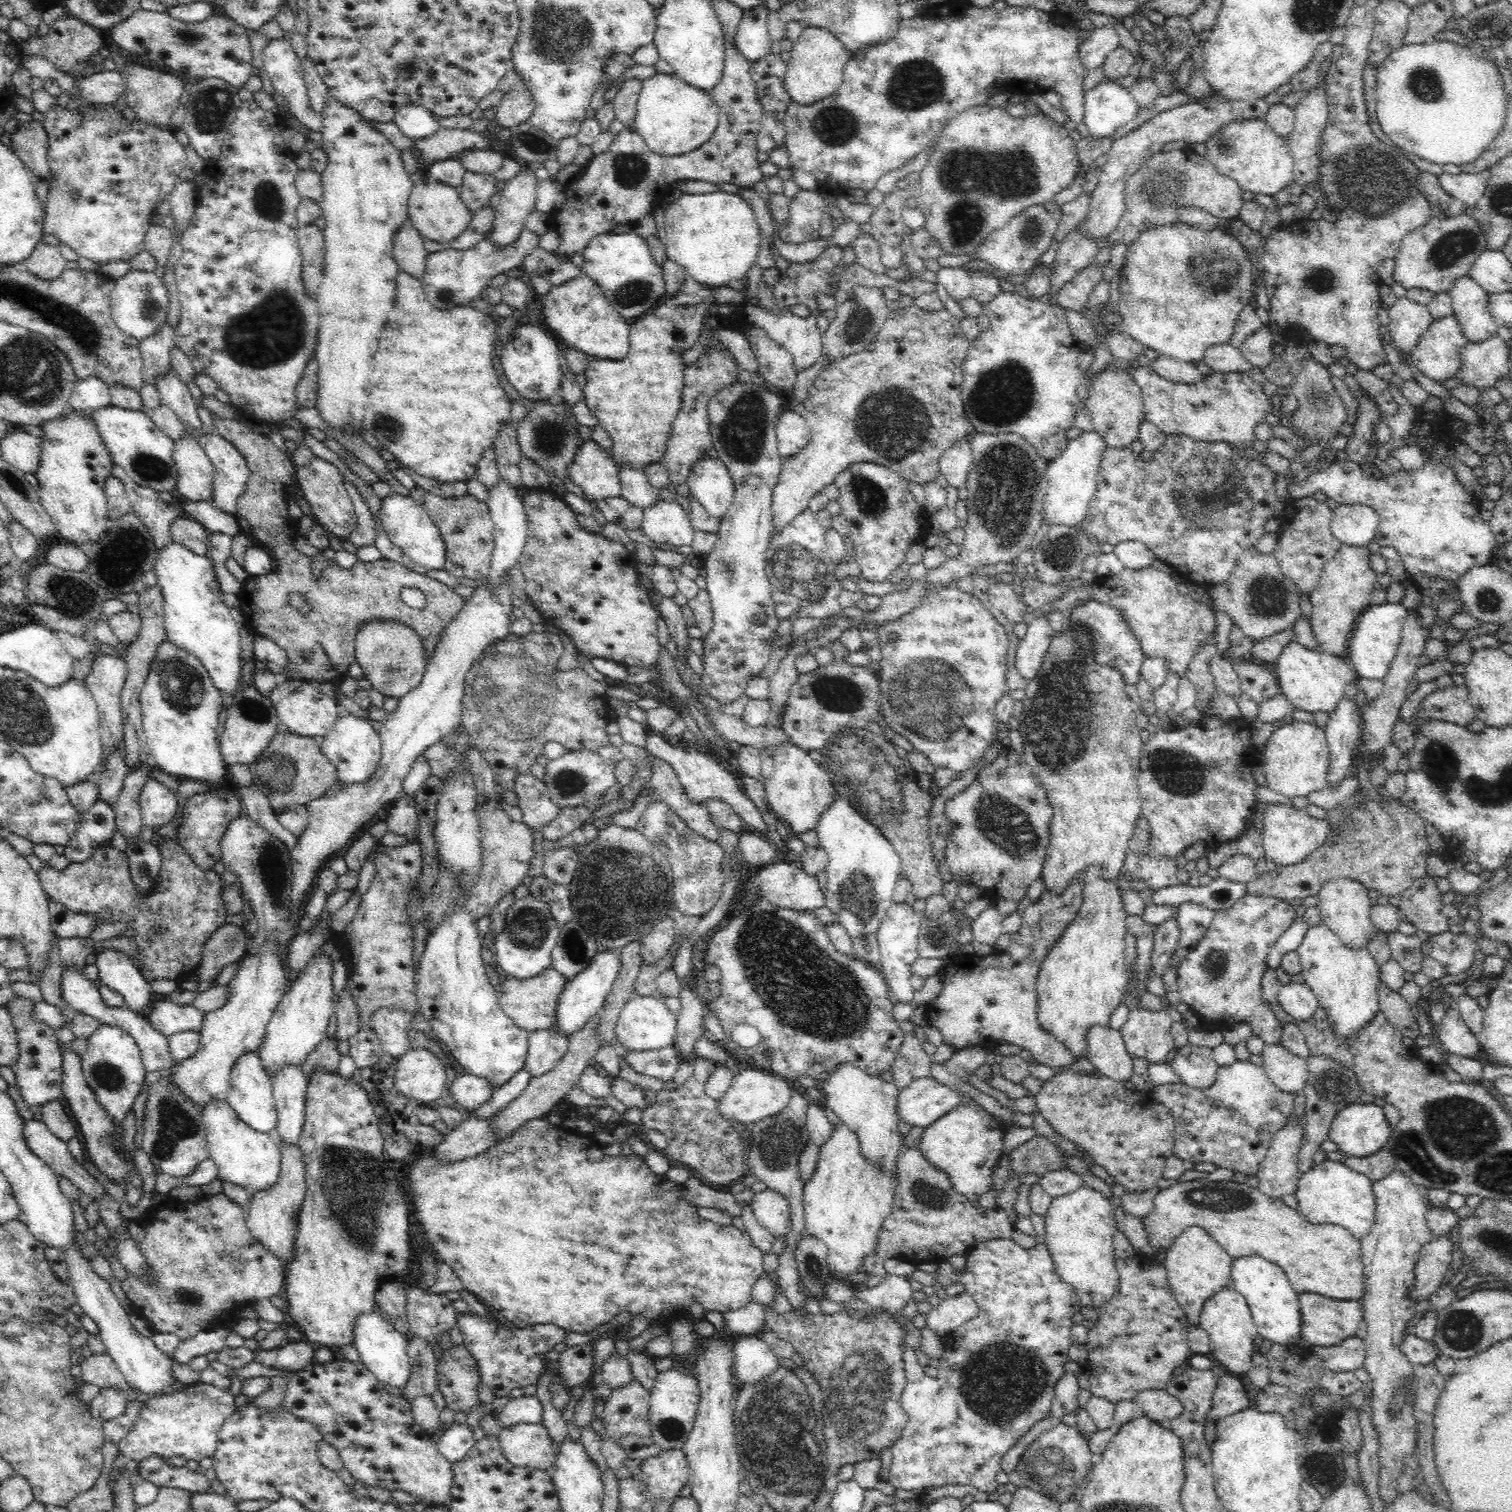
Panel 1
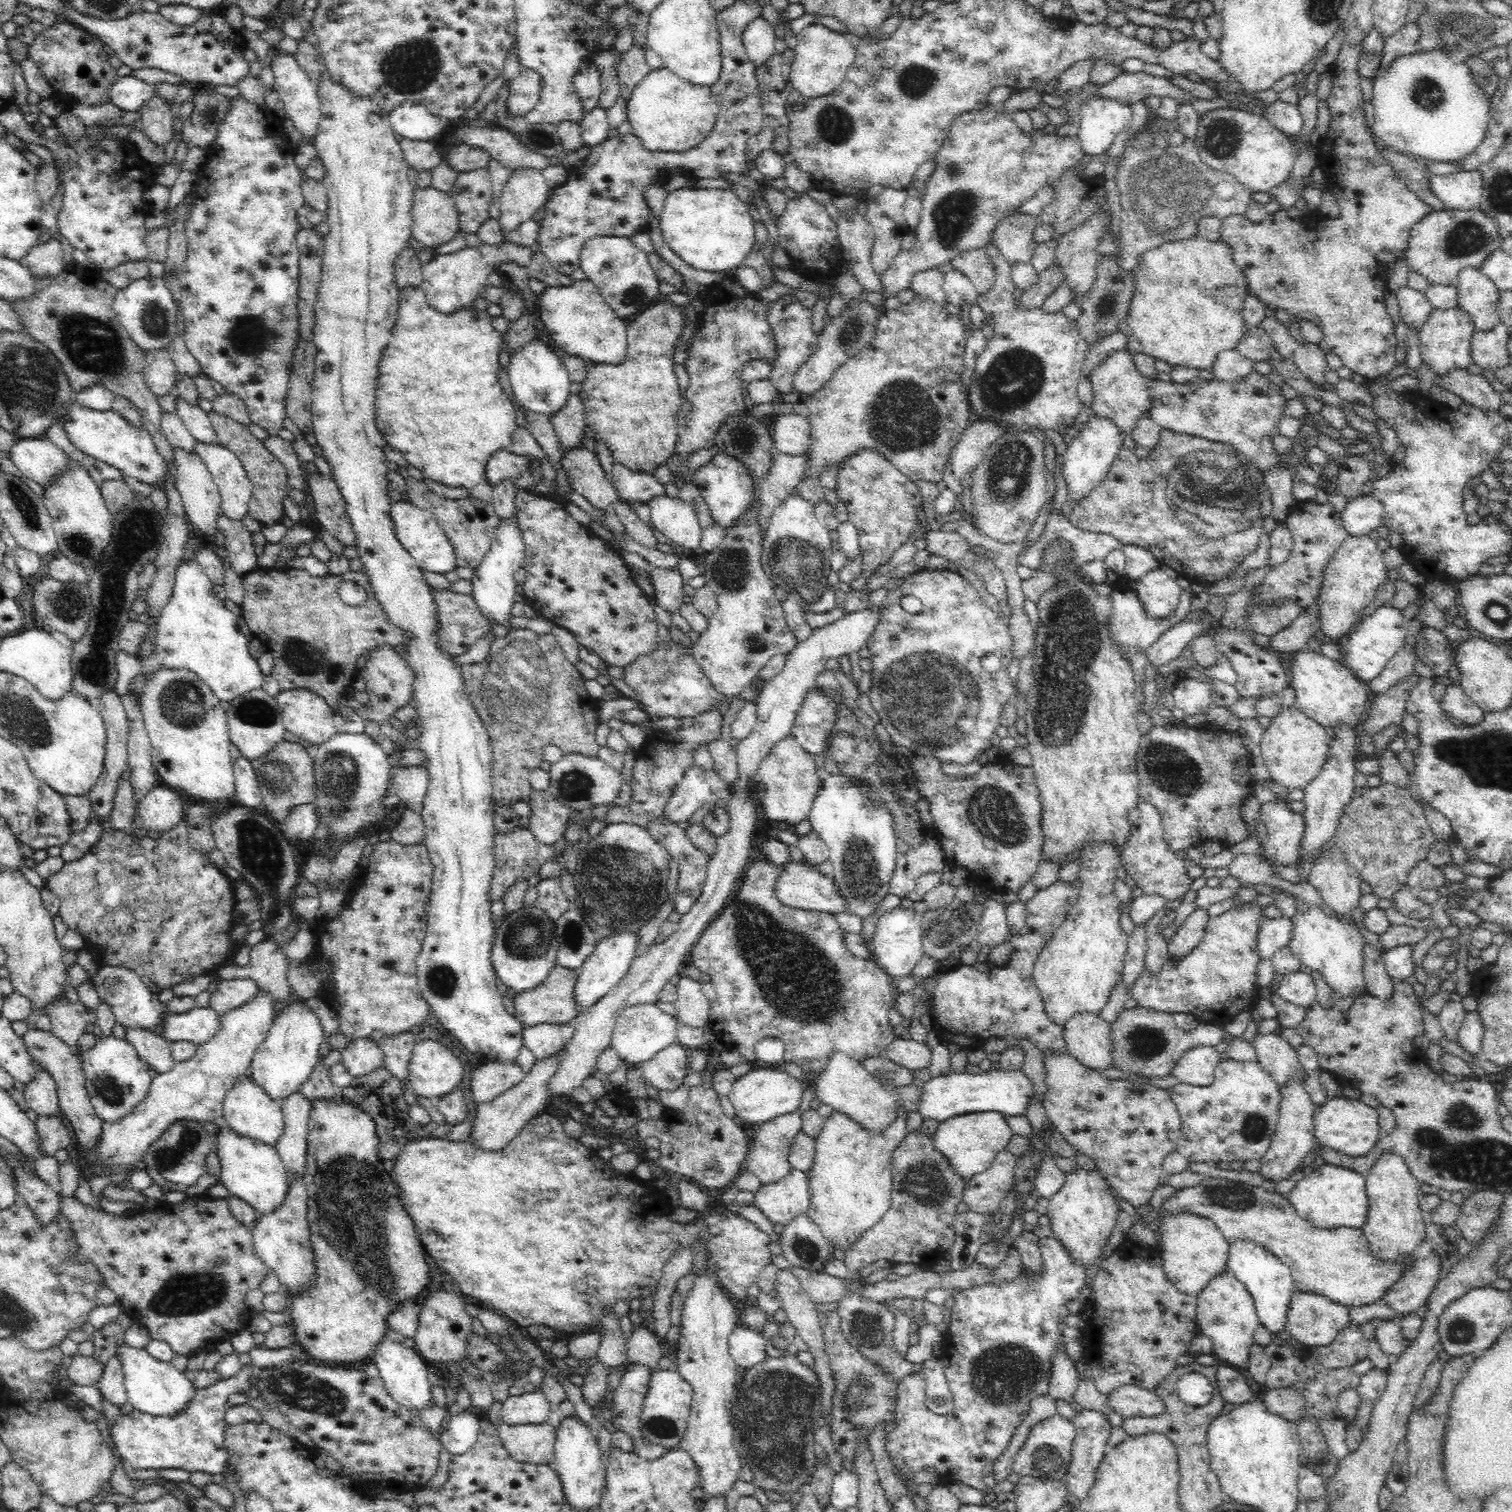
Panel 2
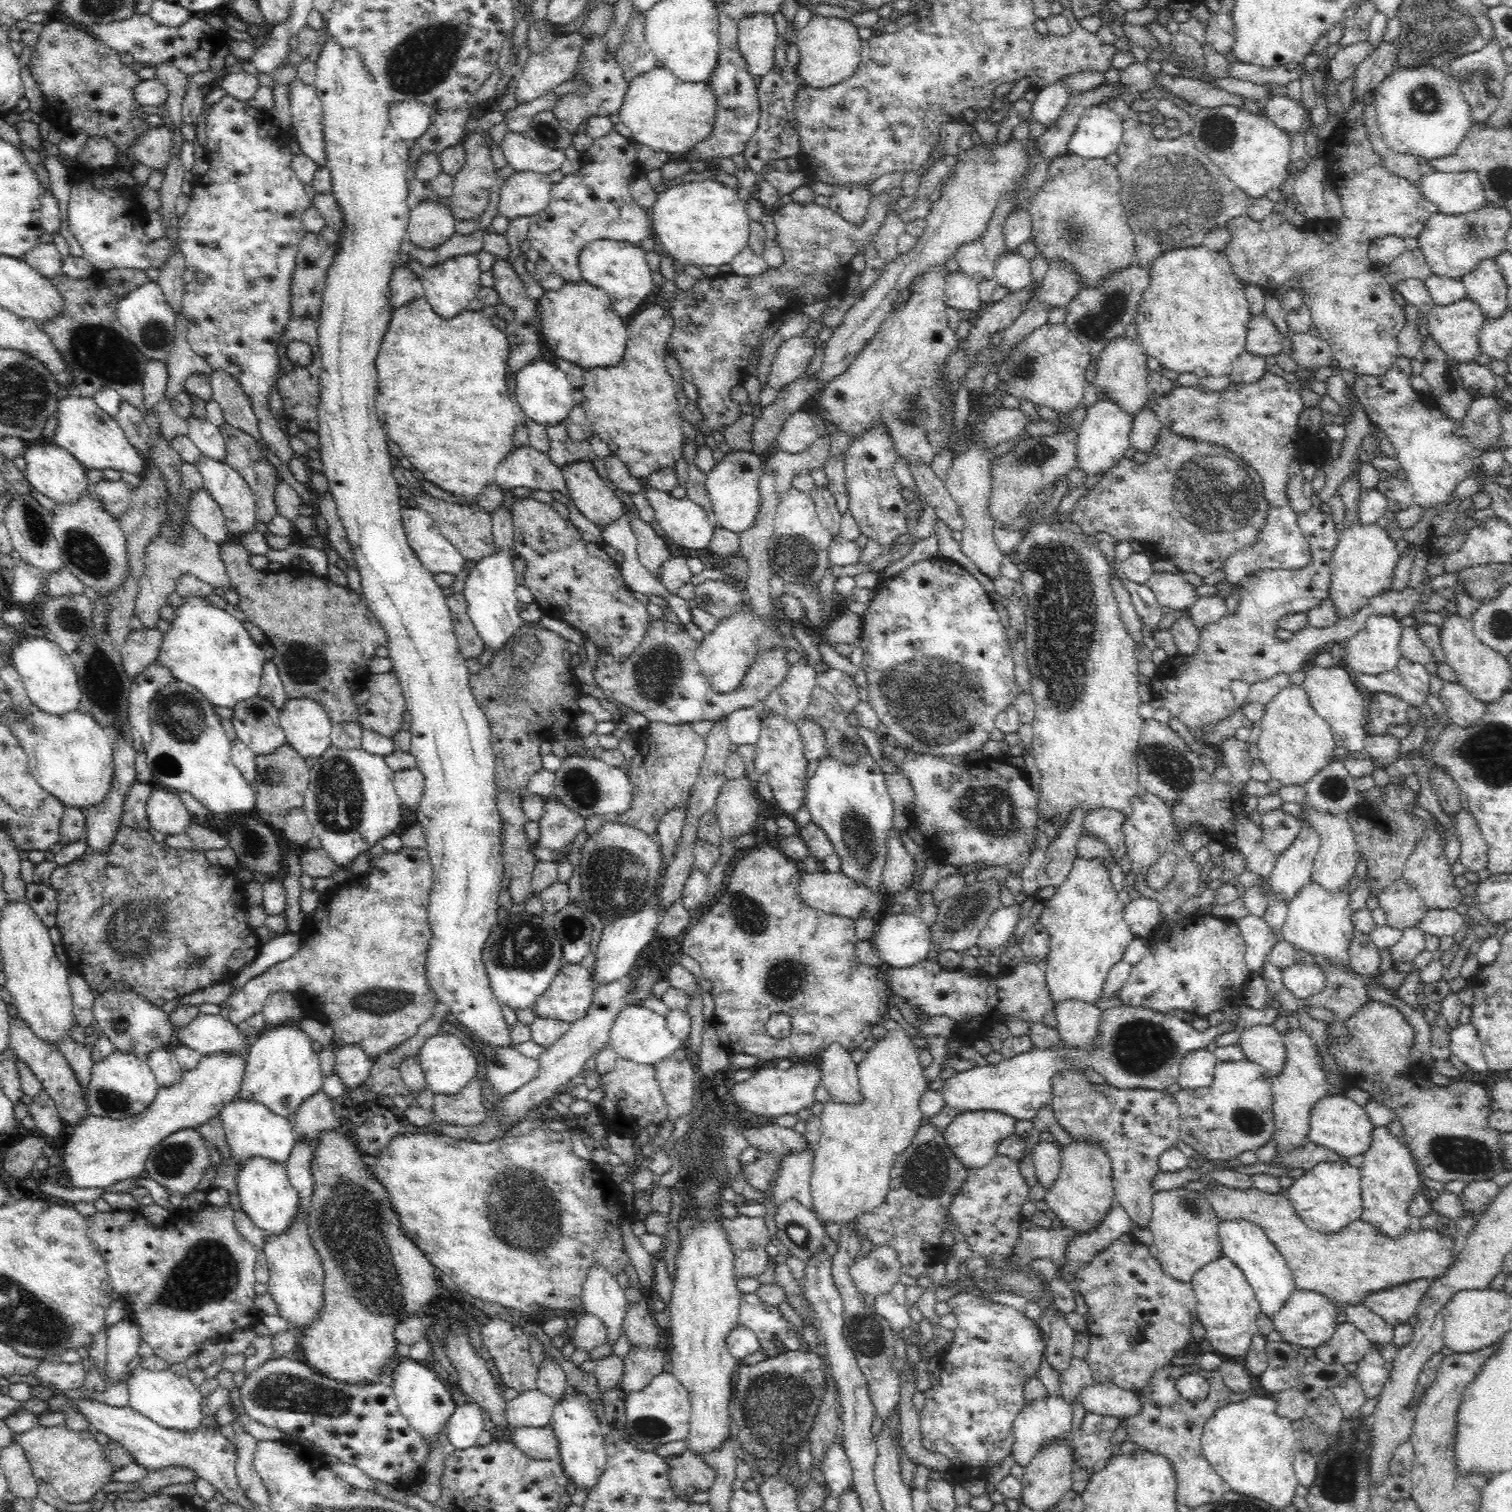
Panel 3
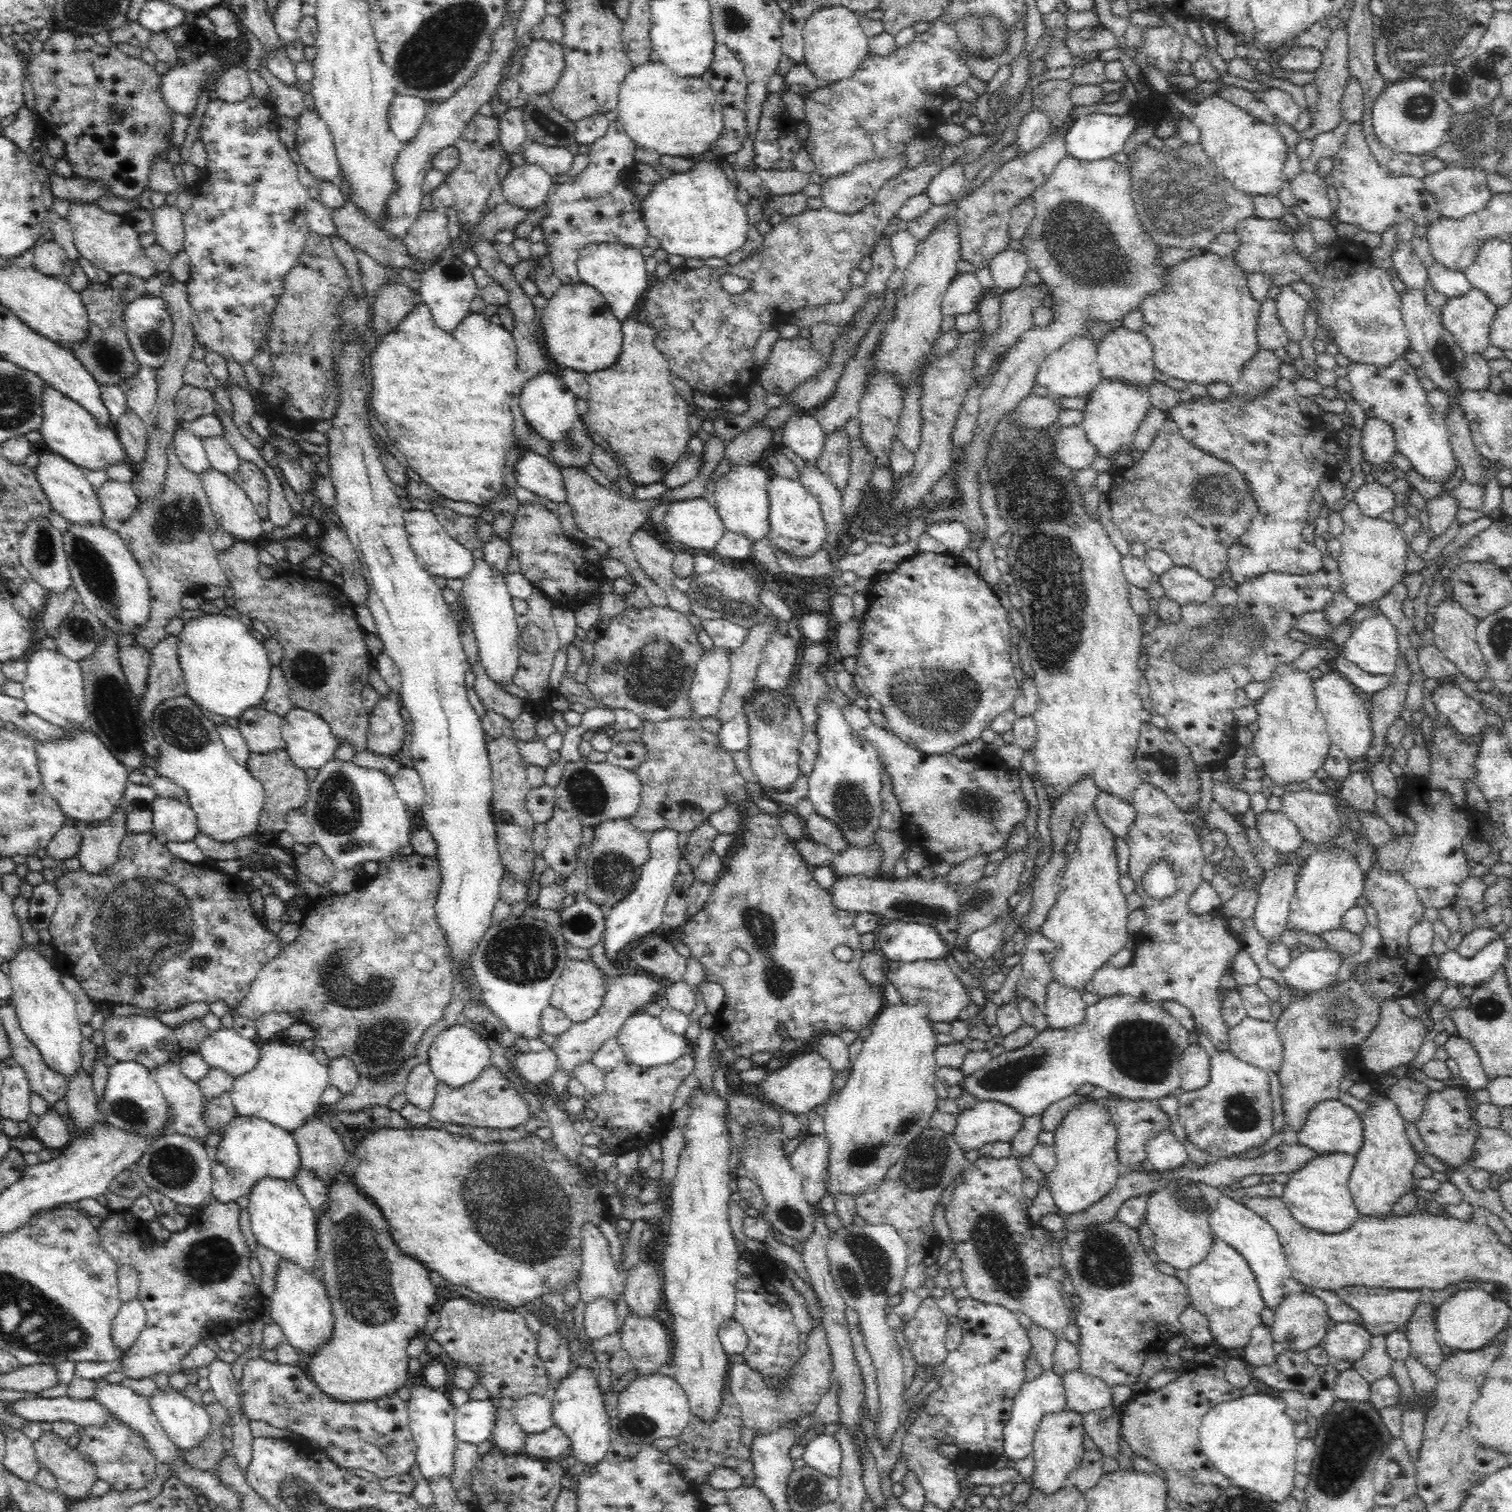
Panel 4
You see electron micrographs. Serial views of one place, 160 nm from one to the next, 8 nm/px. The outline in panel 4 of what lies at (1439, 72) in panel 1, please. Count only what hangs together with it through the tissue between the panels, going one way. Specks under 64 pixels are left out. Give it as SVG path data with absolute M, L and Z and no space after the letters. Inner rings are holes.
M1400 80L1388 85L1374 101L1371 119L1374 134L1380 144L1395 154L1424 154L1427 160L1435 157L1434 150L1448 138L1452 117L1450 105L1427 80Z

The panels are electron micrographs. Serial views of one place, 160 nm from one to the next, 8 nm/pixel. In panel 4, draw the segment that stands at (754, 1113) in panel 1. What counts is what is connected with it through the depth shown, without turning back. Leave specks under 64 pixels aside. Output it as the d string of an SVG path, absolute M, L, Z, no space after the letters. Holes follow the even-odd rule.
M818 1051L799 1055L778 1070L767 1072L766 1078L758 1083L762 1095L770 1104L794 1115L806 1114L816 1106L824 1106L832 1096L834 1084L832 1065Z

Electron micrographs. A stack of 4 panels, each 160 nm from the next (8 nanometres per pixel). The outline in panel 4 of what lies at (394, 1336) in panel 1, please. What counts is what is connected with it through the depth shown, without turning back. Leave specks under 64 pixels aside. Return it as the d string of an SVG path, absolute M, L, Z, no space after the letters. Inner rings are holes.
M412 1379L409 1386L410 1400L408 1400L408 1417L417 1453L415 1462L420 1468L424 1480L432 1484L438 1478L452 1478L454 1474L454 1454L456 1452L455 1410L450 1405L443 1390L427 1388L421 1379Z

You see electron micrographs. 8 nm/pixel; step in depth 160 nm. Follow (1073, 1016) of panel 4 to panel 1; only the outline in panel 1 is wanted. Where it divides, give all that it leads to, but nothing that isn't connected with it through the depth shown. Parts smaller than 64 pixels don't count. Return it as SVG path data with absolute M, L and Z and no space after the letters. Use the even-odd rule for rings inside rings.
M1094 1024L1092 1028L1088 1028L1084 1042L1083 1056L1090 1064L1094 1064L1094 1068L1114 1080L1130 1080L1133 1073L1132 1058L1126 1054L1124 1041L1118 1030Z

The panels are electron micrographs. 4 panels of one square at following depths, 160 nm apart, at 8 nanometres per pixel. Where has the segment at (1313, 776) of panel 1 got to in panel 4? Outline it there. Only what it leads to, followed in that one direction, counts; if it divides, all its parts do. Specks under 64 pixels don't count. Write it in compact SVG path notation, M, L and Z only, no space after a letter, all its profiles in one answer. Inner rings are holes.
M1292 661L1276 663L1271 669L1271 674L1266 681L1264 694L1252 704L1257 712L1256 724L1258 730L1252 740L1252 749L1262 760L1262 767L1266 776L1271 778L1278 786L1298 786L1304 784L1308 778L1324 765L1332 744L1330 735L1327 734L1325 718L1316 706L1316 695L1313 685L1315 680L1310 678L1308 671L1296 667Z

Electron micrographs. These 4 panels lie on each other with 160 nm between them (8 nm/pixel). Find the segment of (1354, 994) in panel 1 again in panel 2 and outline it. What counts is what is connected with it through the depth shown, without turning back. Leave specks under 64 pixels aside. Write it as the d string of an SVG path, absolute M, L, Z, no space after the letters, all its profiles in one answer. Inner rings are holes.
M1310 906L1304 912L1296 912L1291 917L1292 935L1288 947L1295 956L1306 967L1322 974L1326 984L1332 989L1340 991L1342 995L1351 993L1358 989L1360 994L1364 994L1365 980L1363 979L1362 948L1364 948L1364 938L1359 934L1358 929L1350 919L1338 916L1328 916L1322 906Z

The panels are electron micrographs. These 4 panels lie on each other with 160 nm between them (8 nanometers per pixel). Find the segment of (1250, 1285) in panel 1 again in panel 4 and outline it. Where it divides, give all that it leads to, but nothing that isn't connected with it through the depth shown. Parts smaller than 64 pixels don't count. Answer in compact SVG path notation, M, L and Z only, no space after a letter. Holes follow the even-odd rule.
M1221 1189L1216 1208L1213 1208L1208 1220L1213 1236L1224 1239L1248 1261L1248 1265L1256 1275L1265 1306L1274 1310L1287 1296L1303 1290L1303 1285L1292 1276L1291 1268L1288 1267L1276 1229L1263 1216L1248 1208L1248 1205L1240 1203L1237 1196L1233 1197Z

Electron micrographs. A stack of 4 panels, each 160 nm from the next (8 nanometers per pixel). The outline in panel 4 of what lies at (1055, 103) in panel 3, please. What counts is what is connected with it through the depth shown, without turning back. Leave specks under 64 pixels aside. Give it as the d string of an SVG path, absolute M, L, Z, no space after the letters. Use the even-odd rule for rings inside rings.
M1035 109L1022 118L1017 128L1016 156L1030 154L1032 150L1036 150L1044 144L1044 140L1049 136L1048 122L1048 118Z

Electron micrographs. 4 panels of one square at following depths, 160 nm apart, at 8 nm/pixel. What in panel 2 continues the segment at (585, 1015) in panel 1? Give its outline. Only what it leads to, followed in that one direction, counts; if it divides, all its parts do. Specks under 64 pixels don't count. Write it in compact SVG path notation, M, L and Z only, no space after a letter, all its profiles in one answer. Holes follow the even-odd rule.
M632 928L608 935L597 942L595 950L586 958L584 965L578 970L578 980L576 980L574 992L580 1006L583 1008L592 1006L626 976L632 962L637 957L638 944L639 931L634 931Z

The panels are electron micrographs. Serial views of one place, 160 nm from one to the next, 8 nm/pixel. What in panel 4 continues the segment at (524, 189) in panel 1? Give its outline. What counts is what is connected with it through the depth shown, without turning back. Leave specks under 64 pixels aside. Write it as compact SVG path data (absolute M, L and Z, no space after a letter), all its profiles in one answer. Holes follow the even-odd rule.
M528 163L511 168L502 184L502 194L508 202L534 210L546 203L554 185L551 174L538 163Z

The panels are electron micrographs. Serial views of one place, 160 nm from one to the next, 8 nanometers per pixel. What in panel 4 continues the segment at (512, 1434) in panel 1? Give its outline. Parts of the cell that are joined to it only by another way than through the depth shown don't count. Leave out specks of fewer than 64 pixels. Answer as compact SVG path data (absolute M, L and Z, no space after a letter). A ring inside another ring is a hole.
M554 1426L538 1435L527 1435L524 1452L532 1459L557 1461L572 1449L572 1442L560 1428Z

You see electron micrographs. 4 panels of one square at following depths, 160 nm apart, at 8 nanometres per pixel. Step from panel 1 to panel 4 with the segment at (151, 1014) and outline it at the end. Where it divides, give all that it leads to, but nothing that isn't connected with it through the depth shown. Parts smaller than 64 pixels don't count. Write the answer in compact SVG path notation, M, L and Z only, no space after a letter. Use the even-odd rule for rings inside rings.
M223 1027L217 1032L209 1032L198 1052L211 1068L218 1068L234 1079L248 1074L252 1068L255 1069L260 1056L256 1041Z

